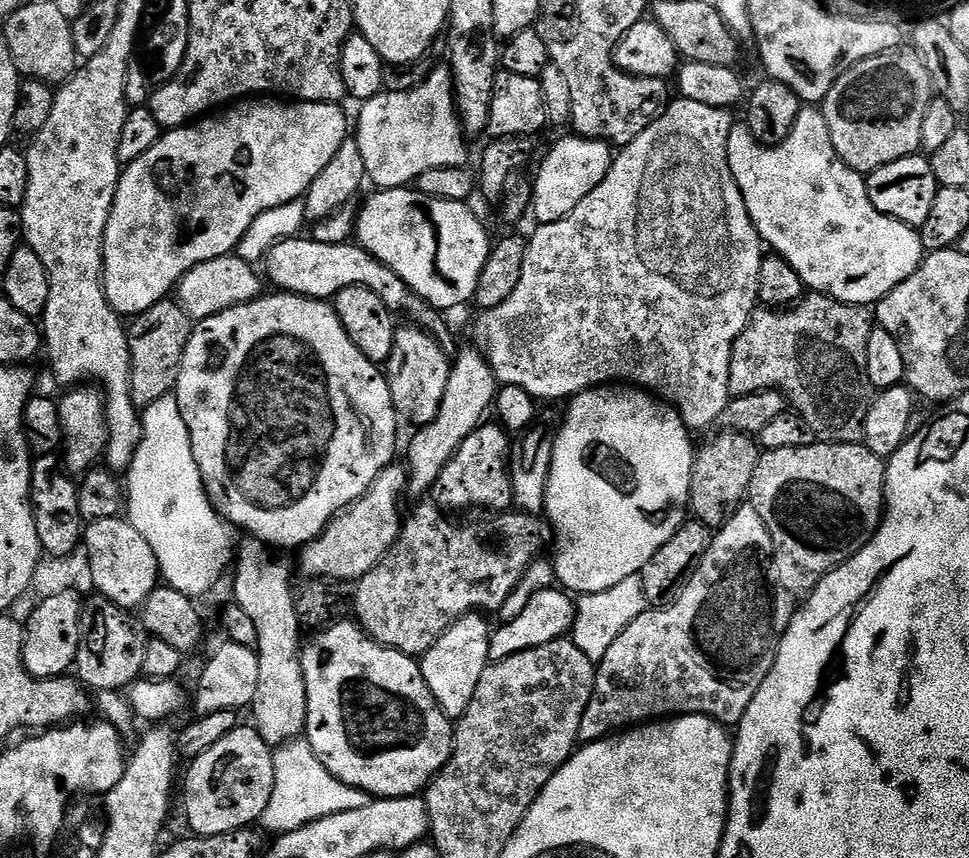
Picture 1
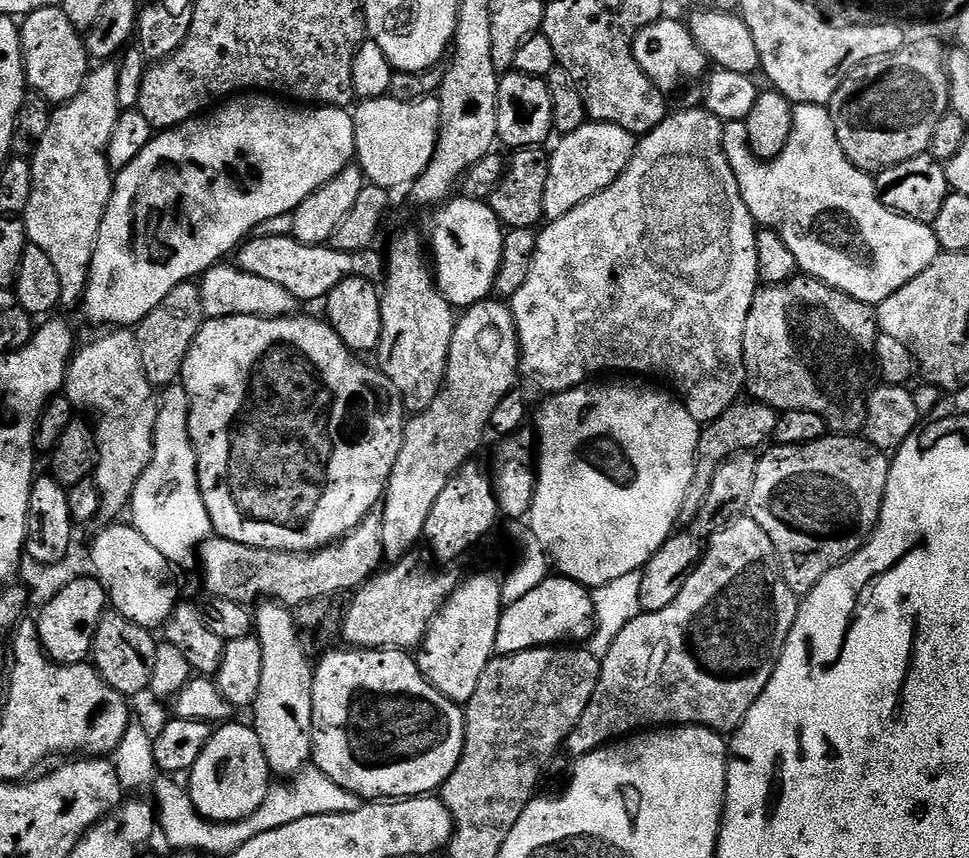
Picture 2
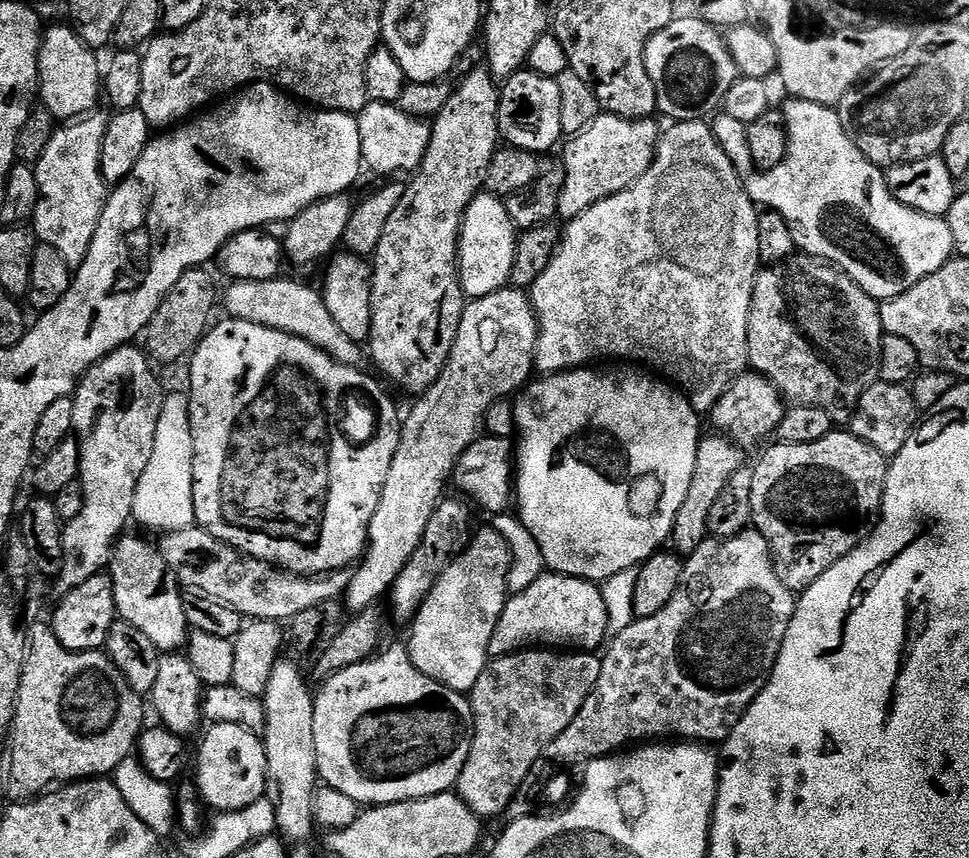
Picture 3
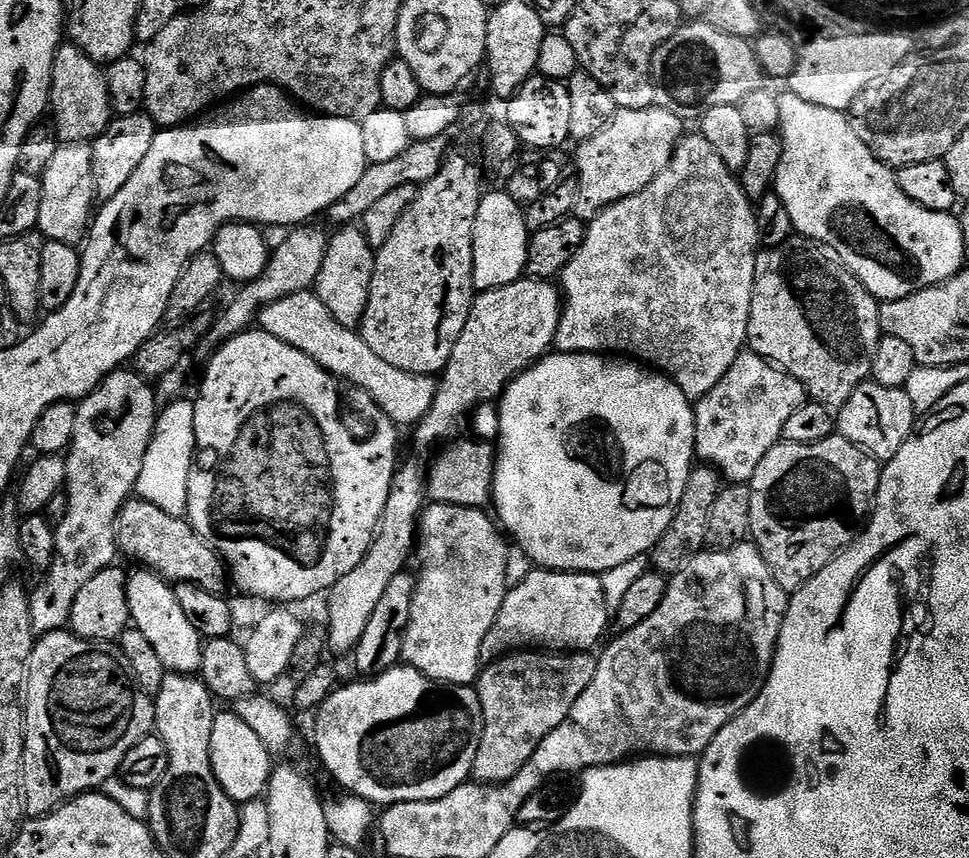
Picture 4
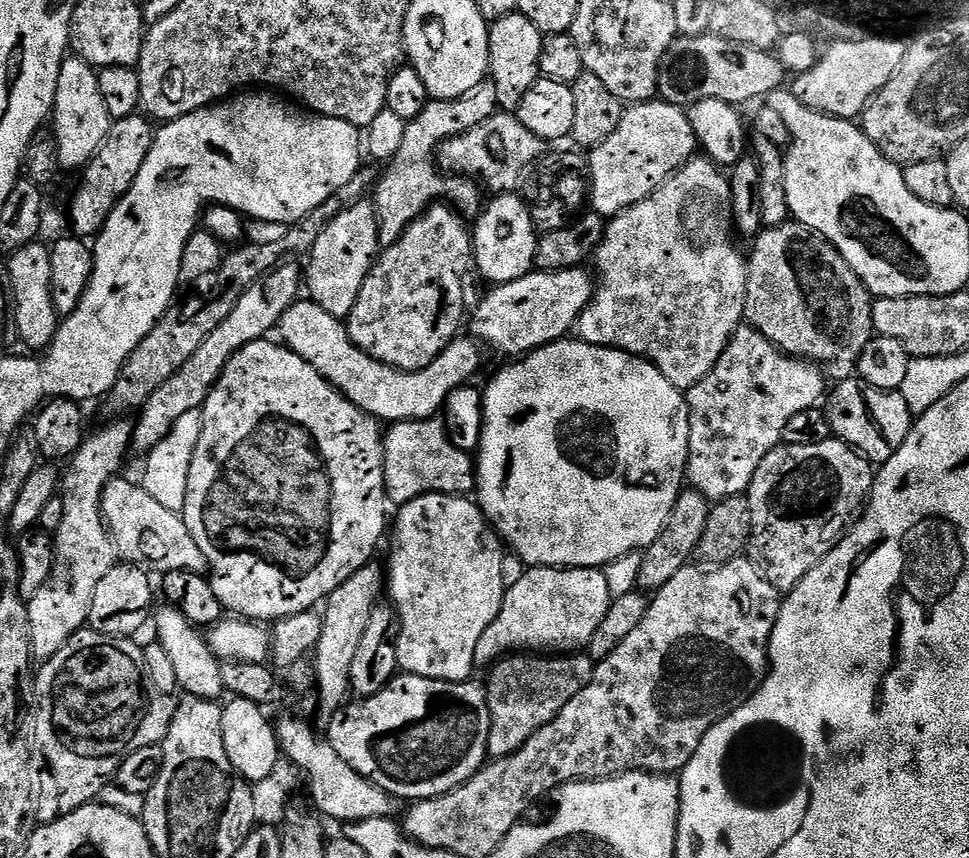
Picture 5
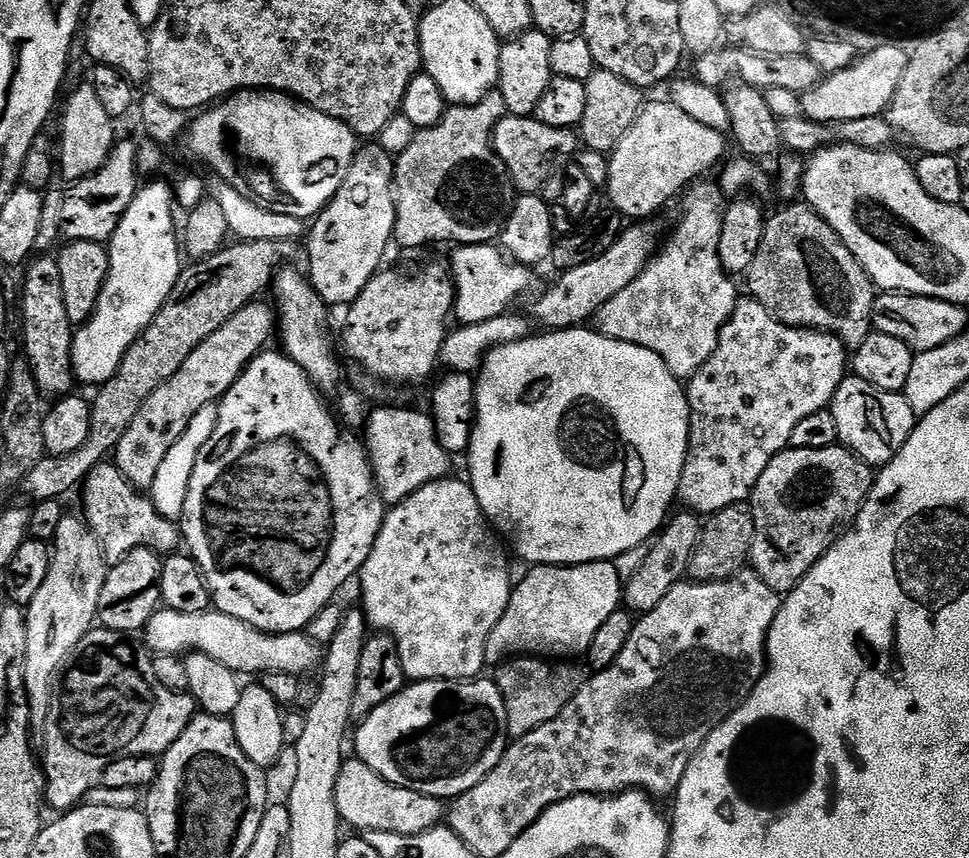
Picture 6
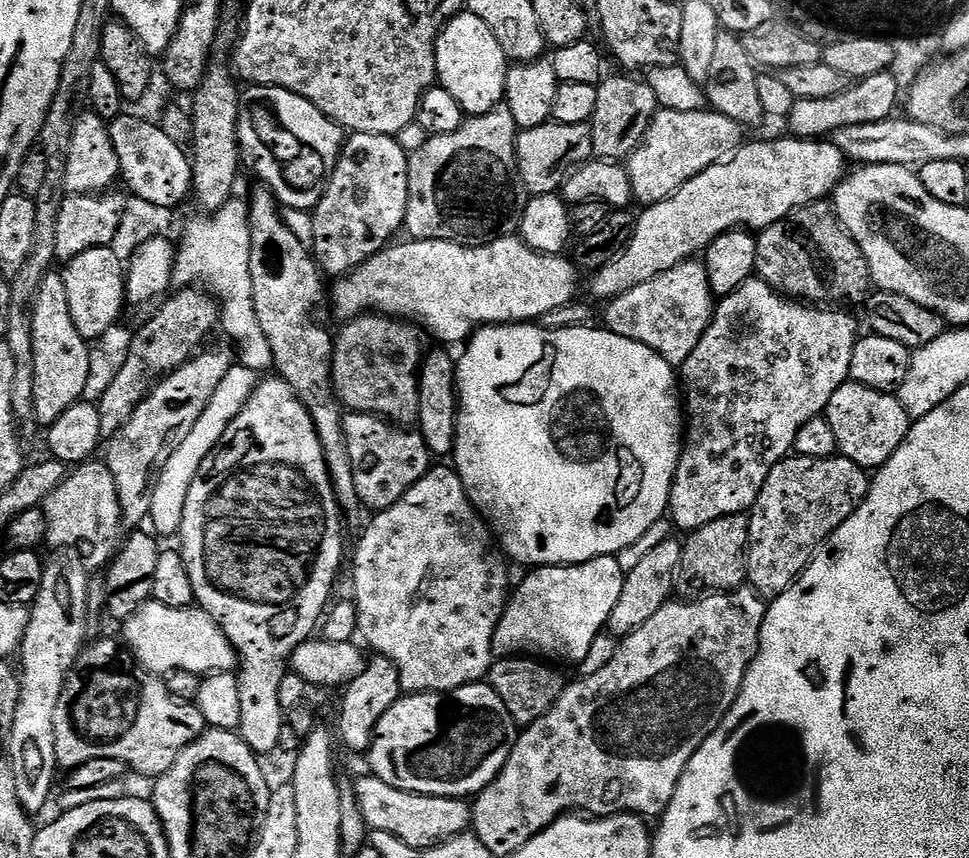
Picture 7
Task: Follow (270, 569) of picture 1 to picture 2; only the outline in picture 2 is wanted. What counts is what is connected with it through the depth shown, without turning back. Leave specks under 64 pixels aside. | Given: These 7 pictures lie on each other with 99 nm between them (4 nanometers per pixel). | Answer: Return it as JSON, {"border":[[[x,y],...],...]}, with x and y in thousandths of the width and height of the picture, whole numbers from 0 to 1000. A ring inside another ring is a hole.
{"border":[[[272,702],[263,710],[262,740],[270,753],[270,795],[266,795],[262,847],[275,879],[278,901],[285,907],[300,907],[322,886],[324,774],[312,758],[301,713],[292,704]]]}

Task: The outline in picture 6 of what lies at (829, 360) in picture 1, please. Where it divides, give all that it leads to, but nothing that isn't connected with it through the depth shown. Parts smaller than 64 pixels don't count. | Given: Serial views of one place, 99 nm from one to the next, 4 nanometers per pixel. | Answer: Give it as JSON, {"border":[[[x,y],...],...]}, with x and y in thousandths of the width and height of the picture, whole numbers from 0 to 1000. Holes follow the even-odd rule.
{"border":[[[832,235],[817,238],[806,247],[792,253],[788,259],[786,287],[778,296],[778,305],[770,318],[775,348],[780,350],[800,373],[816,382],[839,382],[841,387],[856,387],[873,403],[890,400],[896,388],[901,386],[900,358],[906,337],[894,315],[877,296],[877,291],[865,277],[865,273]]]}

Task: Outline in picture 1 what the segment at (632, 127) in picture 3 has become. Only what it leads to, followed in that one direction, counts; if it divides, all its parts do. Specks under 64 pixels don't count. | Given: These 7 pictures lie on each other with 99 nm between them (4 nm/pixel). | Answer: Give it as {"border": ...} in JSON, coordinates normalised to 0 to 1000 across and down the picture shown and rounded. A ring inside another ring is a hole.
{"border":[[[586,156],[561,182],[553,200],[553,216],[547,219],[547,247],[553,251],[554,262],[576,259],[609,226],[630,203],[634,185],[633,169],[624,163],[606,163],[603,159]]]}

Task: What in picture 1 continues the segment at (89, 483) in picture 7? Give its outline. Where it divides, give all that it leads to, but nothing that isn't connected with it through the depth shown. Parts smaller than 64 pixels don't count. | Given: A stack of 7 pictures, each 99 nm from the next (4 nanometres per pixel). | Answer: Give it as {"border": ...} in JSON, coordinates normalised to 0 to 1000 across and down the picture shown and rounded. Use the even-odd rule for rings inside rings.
{"border":[[[406,538],[399,541],[386,557],[382,571],[374,576],[365,586],[349,598],[347,603],[335,613],[332,622],[328,622],[319,634],[313,635],[309,640],[310,667],[318,676],[353,676],[356,678],[366,678],[374,675],[407,636],[407,632],[413,625],[415,614],[415,597],[413,601],[413,577],[418,577],[421,566],[421,547],[416,540]]]}

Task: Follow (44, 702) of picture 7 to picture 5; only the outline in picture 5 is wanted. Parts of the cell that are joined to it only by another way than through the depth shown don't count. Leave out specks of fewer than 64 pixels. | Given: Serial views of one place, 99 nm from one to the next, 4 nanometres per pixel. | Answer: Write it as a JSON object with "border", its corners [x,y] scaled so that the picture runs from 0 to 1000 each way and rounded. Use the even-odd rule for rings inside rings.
{"border":[[[120,487],[117,494],[107,494],[100,503],[92,502],[83,517],[83,522],[74,530],[72,540],[64,555],[64,577],[68,596],[64,599],[64,613],[56,621],[58,649],[52,674],[47,674],[47,683],[39,688],[29,700],[29,738],[33,749],[33,763],[38,770],[44,772],[64,753],[72,742],[82,737],[91,726],[91,707],[97,702],[97,688],[101,688],[101,678],[114,669],[116,661],[122,655],[120,640],[116,636],[116,628],[111,625],[111,615],[107,612],[105,599],[105,576],[114,561],[125,554],[124,544],[128,535],[134,531],[136,521],[136,494],[128,487]]]}

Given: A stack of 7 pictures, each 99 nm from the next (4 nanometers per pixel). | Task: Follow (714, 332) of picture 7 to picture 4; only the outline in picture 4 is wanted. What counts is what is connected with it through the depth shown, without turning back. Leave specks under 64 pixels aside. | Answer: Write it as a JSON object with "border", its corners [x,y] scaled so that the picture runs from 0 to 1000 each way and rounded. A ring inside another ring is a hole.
{"border":[[[769,408],[753,427],[751,435],[729,459],[724,465],[717,467],[718,481],[718,531],[728,542],[734,543],[743,551],[751,564],[772,564],[778,557],[778,548],[786,540],[786,534],[795,529],[800,517],[806,516],[811,491],[819,478],[824,478],[832,469],[830,448],[824,445],[810,434],[808,429],[802,429],[793,420],[787,420],[781,410]]]}

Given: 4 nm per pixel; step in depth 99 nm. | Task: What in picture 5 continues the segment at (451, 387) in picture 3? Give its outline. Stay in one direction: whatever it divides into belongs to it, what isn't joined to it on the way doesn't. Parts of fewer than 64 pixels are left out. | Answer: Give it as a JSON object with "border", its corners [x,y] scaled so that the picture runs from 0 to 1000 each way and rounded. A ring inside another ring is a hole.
{"border":[[[602,311],[580,315],[579,317],[558,317],[550,315],[545,321],[535,324],[530,329],[513,331],[499,345],[499,351],[491,359],[491,365],[486,365],[486,390],[494,396],[496,402],[509,406],[520,417],[540,417],[547,410],[554,410],[556,406],[562,406],[564,401],[571,401],[573,396],[583,395],[593,383],[599,367],[605,361],[605,357],[611,350],[613,339],[613,322],[610,316]],[[385,655],[374,660],[374,664],[361,669],[361,674],[357,674],[357,678],[353,678],[353,683],[349,683],[349,688],[345,688],[338,695],[336,700],[338,710],[333,710],[332,713],[334,719],[332,744],[324,761],[325,805],[330,808],[329,838],[331,840],[338,838],[342,840],[360,819],[359,811],[361,812],[363,807],[361,779],[365,776],[365,767],[369,763],[369,753],[374,753],[374,744],[378,744],[378,730],[382,726],[382,716],[389,704],[393,703],[397,685],[397,659]],[[343,833],[345,834],[342,837]]]}

